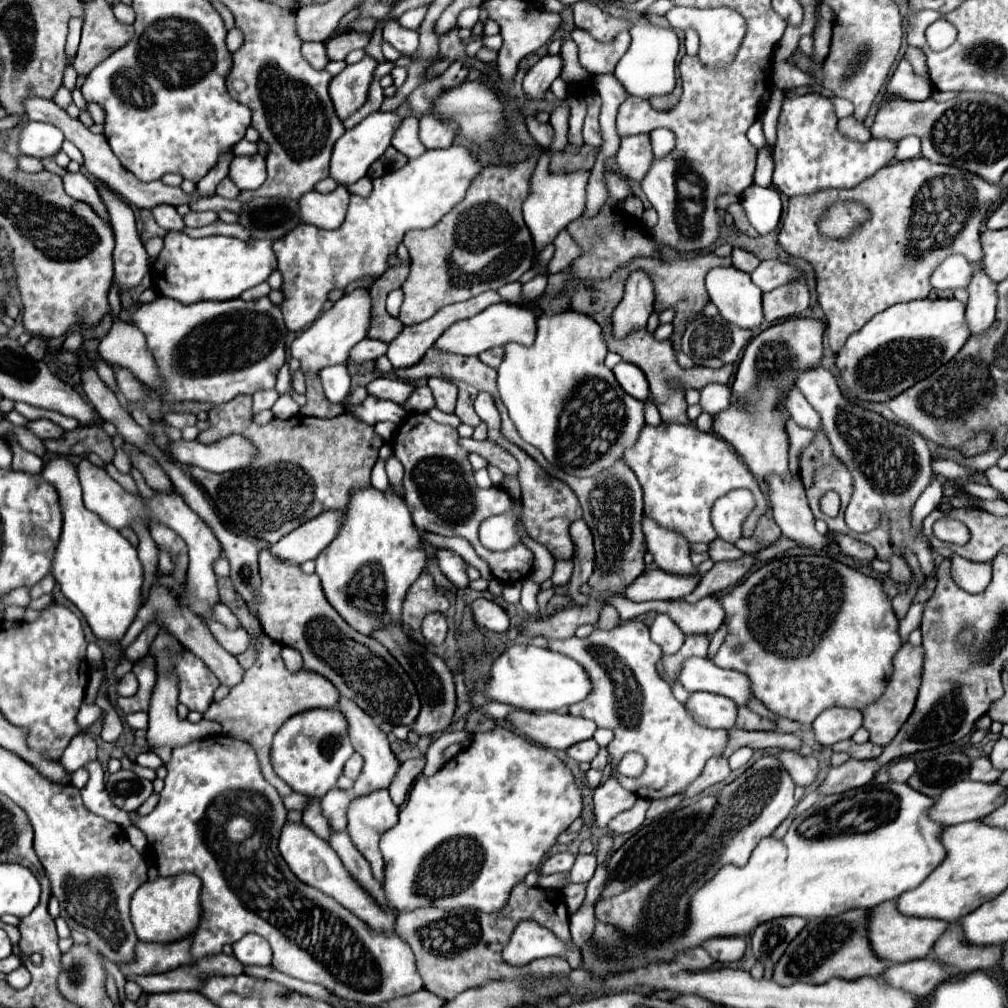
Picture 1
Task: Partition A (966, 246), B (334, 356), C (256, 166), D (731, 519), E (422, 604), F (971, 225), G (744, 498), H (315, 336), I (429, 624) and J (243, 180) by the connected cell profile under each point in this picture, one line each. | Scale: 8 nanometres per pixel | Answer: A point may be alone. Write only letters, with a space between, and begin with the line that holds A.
A F
B H
C J
D G
E
I

